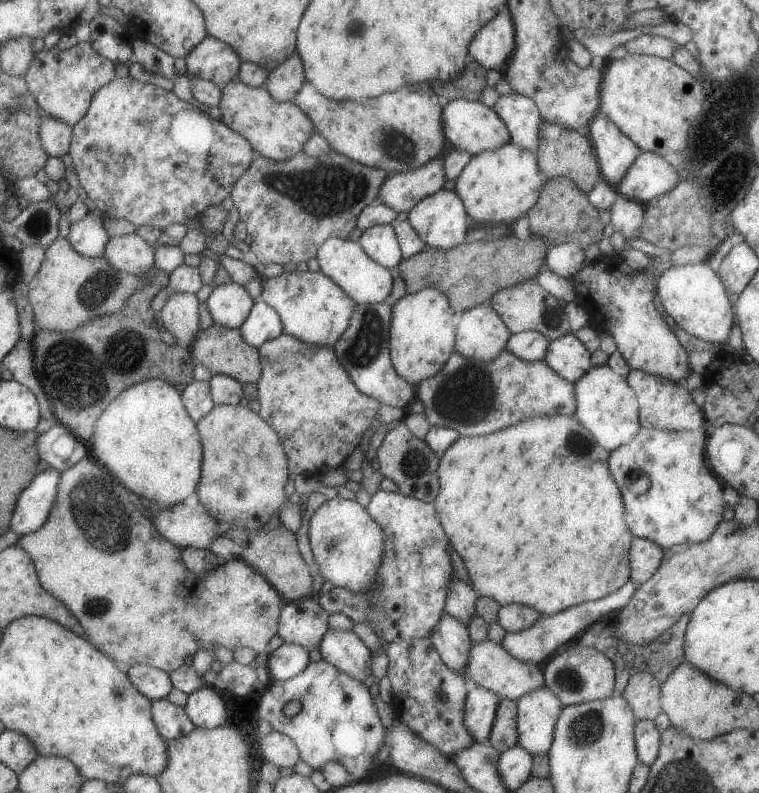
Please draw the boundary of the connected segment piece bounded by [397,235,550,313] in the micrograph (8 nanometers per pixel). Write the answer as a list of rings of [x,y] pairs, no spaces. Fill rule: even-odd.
[[[511,235],[498,240],[466,242],[448,250],[426,246],[422,252],[403,259],[397,269],[407,294],[432,287],[448,297],[454,313],[464,312],[482,303],[490,303],[499,290],[536,278],[545,269],[548,248],[543,239],[533,235],[528,241]]]

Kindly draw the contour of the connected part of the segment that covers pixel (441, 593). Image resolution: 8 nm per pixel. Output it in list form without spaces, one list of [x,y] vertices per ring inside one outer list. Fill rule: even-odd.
[[[391,489],[378,490],[371,496],[370,504],[365,509],[378,523],[384,537],[382,562],[379,562],[378,572],[371,587],[367,591],[351,593],[346,587],[334,586],[327,593],[316,595],[317,601],[328,614],[342,613],[355,623],[369,625],[380,640],[386,640],[388,644],[400,639],[430,638],[445,613],[447,594],[454,574],[450,555],[451,544],[433,503],[425,503]]]

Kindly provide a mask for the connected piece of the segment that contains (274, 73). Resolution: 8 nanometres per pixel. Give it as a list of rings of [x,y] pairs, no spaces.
[[[296,50],[286,62],[268,73],[264,87],[276,102],[292,103],[305,82],[303,60]]]

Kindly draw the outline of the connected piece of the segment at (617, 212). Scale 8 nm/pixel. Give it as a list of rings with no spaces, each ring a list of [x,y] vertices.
[[[621,196],[611,208],[613,230],[620,232],[626,241],[639,238],[646,208],[646,204]]]

